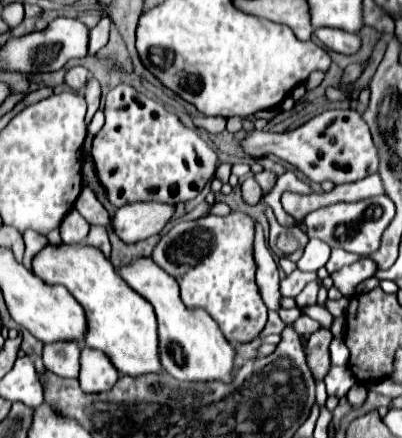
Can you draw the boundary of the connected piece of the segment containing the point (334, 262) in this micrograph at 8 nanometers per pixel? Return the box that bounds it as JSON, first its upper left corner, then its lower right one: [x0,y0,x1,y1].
[326,249,360,273]

